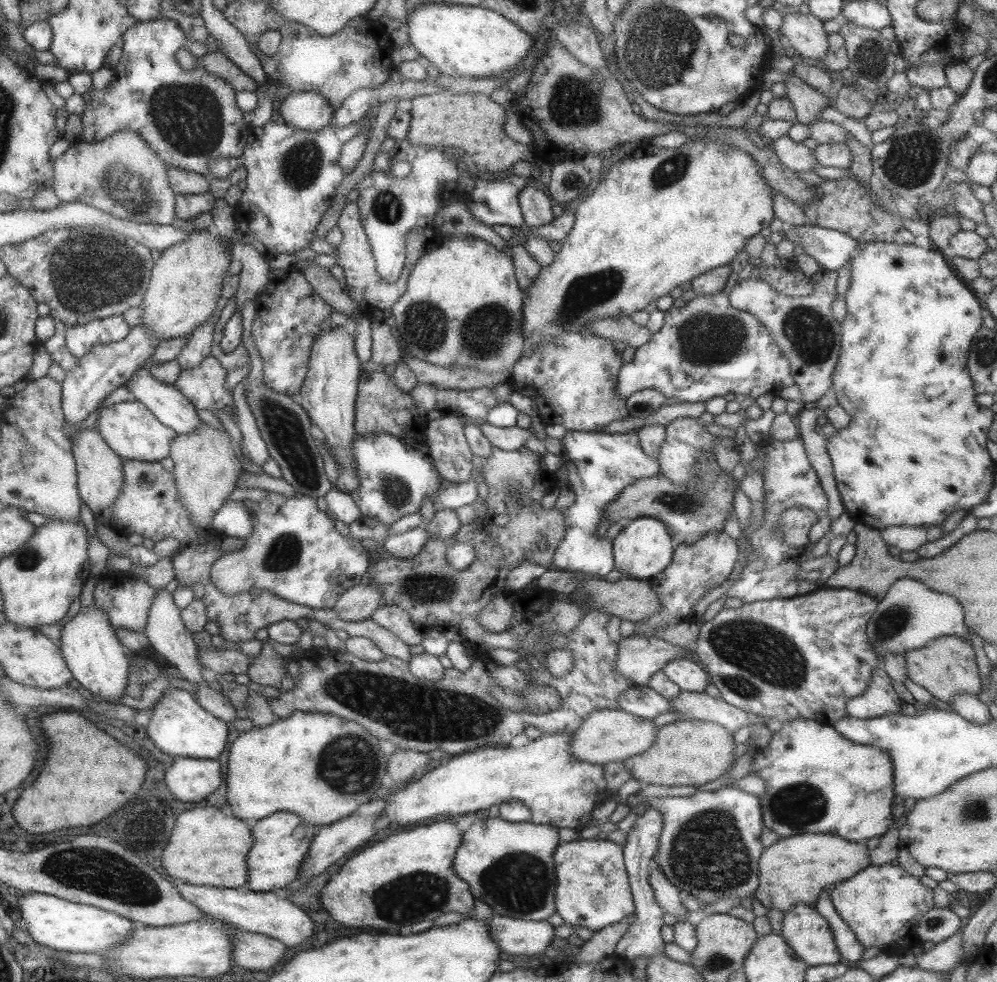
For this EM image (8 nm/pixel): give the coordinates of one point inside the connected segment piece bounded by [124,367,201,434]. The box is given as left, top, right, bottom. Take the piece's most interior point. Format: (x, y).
(169, 407)

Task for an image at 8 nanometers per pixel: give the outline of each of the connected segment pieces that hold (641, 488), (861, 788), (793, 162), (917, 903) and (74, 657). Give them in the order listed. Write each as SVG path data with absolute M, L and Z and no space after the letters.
M701 451L695 468L697 481L693 481L693 487L675 485L661 473L637 479L625 486L619 496L603 508L603 516L607 516L611 524L639 517L656 518L665 525L674 544L685 543L687 546L699 540L703 534L721 532L733 504L735 484L731 472L721 470L715 463L714 454L709 451Z
M803 718L784 722L779 731L772 734L767 746L755 749L751 773L761 778L765 786L759 796L764 828L775 831L779 836L827 832L851 842L865 842L874 836L880 837L891 824L895 793L889 753L875 746L853 744L847 738L841 738L831 725Z
M780 137L773 141L773 150L781 164L795 173L812 171L818 166L813 151L803 146L802 142Z
M889 863L868 865L837 884L829 896L837 914L849 924L853 934L857 934L856 939L863 948L873 947L886 952L895 952L897 943L912 935L917 921L934 907L931 888Z
M95 605L80 608L79 612L67 620L60 628L59 654L67 665L76 682L83 686L89 694L100 696L105 702L113 703L123 695L127 685L129 671L128 656L125 647L115 636L115 629L109 625L109 620L103 609Z

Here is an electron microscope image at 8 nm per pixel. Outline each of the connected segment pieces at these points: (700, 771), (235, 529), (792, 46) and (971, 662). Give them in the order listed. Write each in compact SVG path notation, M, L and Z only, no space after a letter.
M679 719L659 727L653 744L645 752L621 760L621 763L629 770L631 778L643 785L697 787L723 775L731 766L735 746L732 733L723 726L713 722Z
M243 501L223 503L213 515L210 529L235 538L245 539L253 532L253 511Z
M811 13L783 14L778 34L787 43L789 53L813 59L815 63L827 52L828 40L823 23Z
M941 636L927 642L927 646L904 653L906 676L915 684L923 686L929 694L949 704L953 695L967 693L977 695L981 691L979 672L974 658L973 648L967 640L957 636Z

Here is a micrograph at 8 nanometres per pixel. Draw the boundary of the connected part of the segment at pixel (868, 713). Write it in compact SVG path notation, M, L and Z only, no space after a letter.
M881 668L872 671L871 682L855 698L848 698L846 714L855 718L875 718L885 714L899 713L901 700L891 687L892 680Z

